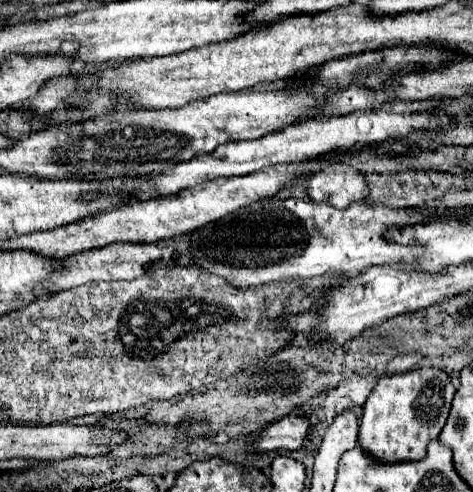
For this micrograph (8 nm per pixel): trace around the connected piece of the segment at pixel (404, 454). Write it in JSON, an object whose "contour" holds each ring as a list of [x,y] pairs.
{"contour":[[[434,367],[382,377],[364,405],[358,445],[378,463],[420,461],[426,457],[428,443],[446,425],[454,391],[450,377]]]}

